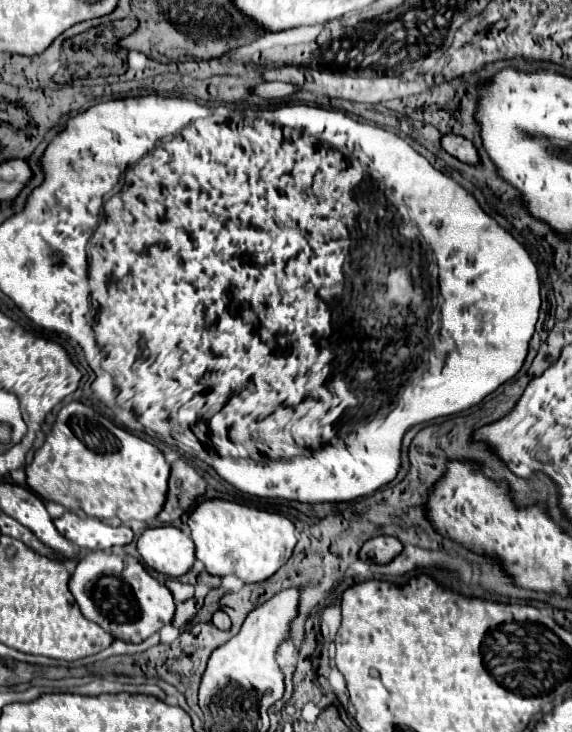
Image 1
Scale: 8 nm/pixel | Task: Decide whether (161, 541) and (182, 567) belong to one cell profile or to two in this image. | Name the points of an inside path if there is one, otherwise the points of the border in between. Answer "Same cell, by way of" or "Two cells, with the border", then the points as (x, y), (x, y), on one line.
Same cell, by way of (177, 552)

